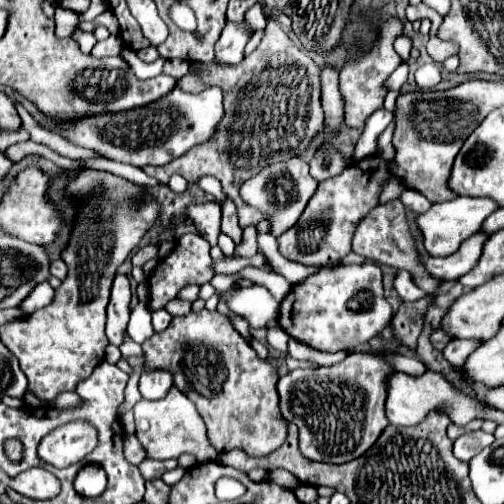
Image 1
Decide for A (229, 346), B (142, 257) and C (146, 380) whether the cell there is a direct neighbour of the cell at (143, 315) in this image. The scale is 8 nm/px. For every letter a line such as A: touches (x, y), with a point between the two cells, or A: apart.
A: touches (147, 339)
B: apart
C: apart

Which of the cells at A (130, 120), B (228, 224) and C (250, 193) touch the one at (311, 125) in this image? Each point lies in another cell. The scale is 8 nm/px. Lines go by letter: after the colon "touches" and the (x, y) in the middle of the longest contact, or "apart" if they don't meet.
A: touches (202, 141)
B: touches (236, 209)
C: touches (252, 177)

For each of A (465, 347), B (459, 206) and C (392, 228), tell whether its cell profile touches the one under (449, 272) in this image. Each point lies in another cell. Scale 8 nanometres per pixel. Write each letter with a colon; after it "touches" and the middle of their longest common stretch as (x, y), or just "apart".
A: apart
B: touches (457, 248)
C: touches (429, 274)

